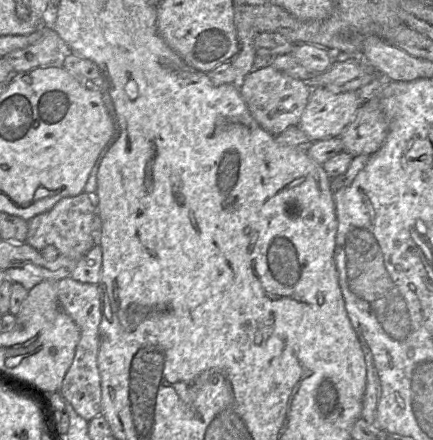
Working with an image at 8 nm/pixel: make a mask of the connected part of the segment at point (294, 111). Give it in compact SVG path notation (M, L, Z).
M273 66L252 68L237 85L252 117L265 131L274 136L298 125L312 91L308 83L292 78Z

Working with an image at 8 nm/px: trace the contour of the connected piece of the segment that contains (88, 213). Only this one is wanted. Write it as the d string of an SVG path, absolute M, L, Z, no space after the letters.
M82 192L77 196L62 198L54 207L29 221L26 242L37 250L48 245L55 246L60 255L80 259L95 245L92 236L92 226L96 213L96 193Z

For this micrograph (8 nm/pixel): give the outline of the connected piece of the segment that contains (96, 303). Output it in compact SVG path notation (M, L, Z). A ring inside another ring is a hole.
M67 277L57 282L57 295L61 308L80 331L75 355L64 377L60 393L77 414L89 422L101 414L101 378L97 362L100 346L99 325L102 319L101 289L99 284L82 283Z

